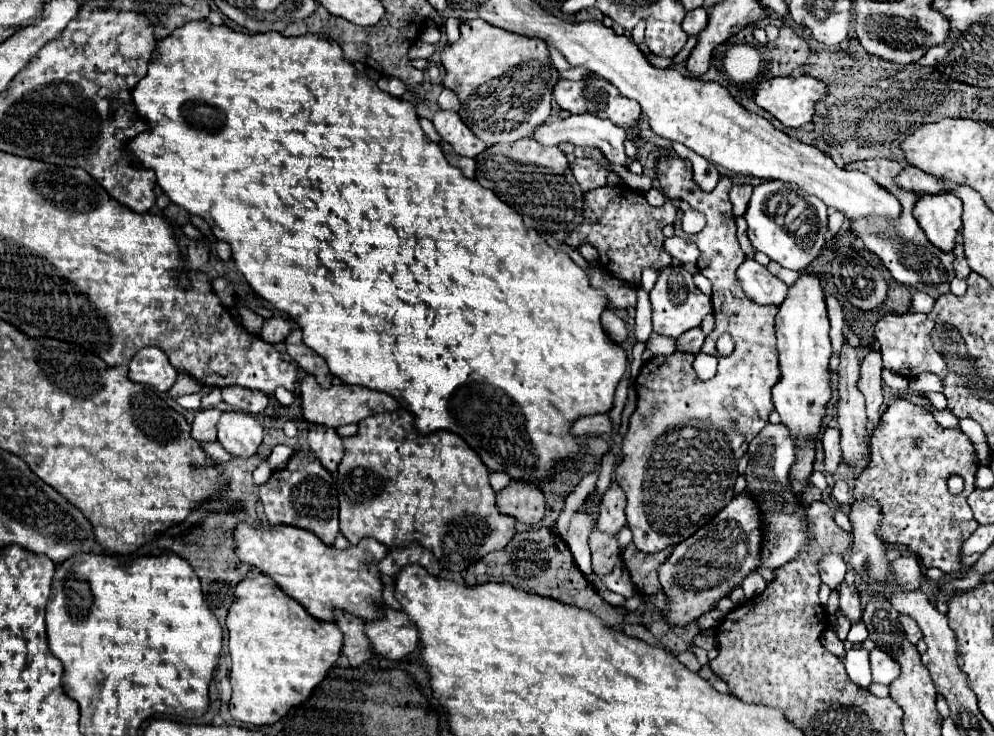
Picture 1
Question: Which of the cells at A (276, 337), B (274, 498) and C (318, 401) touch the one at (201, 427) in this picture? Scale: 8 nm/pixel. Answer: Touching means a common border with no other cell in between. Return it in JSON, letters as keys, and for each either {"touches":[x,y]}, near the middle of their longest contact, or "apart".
{"A":"apart","B":"apart","C":"apart"}

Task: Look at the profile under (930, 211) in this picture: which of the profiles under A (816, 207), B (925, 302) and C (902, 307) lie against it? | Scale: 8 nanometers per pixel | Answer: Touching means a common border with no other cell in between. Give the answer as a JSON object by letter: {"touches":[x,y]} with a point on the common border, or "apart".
{"A":"apart","B":"apart","C":"apart"}

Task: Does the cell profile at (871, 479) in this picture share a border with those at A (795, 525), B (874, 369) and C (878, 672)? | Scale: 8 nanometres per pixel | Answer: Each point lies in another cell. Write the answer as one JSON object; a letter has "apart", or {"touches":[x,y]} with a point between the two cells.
{"A":"apart","B":{"touches":[875,429]},"C":"apart"}

